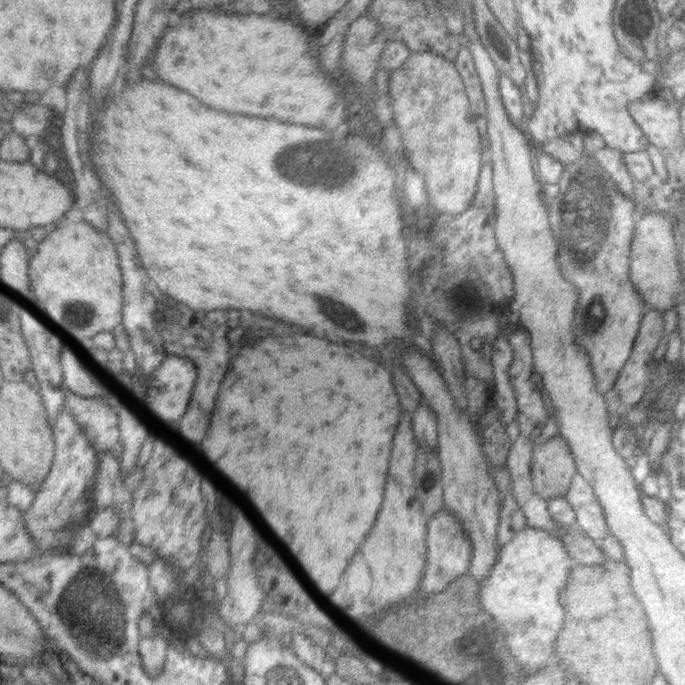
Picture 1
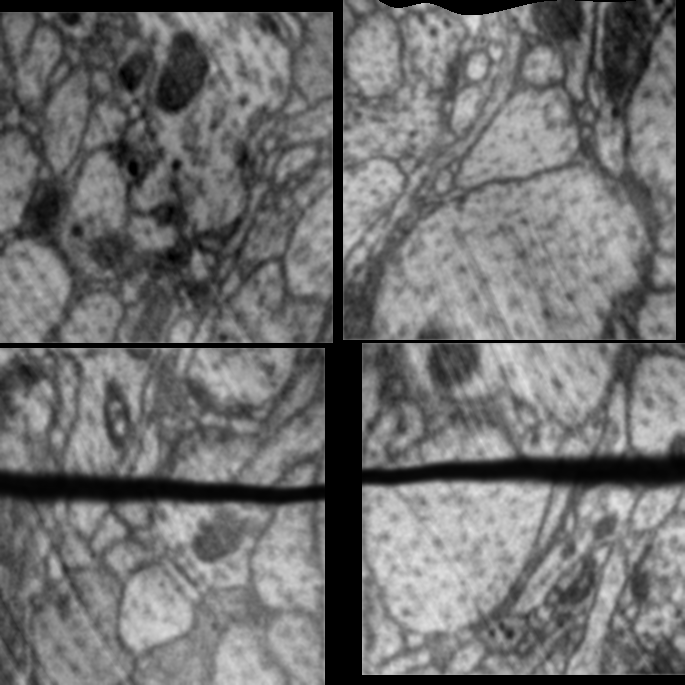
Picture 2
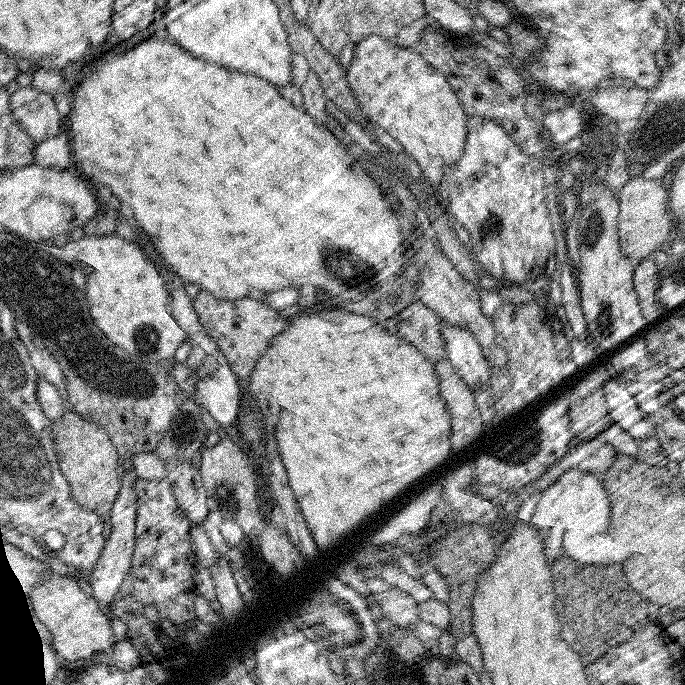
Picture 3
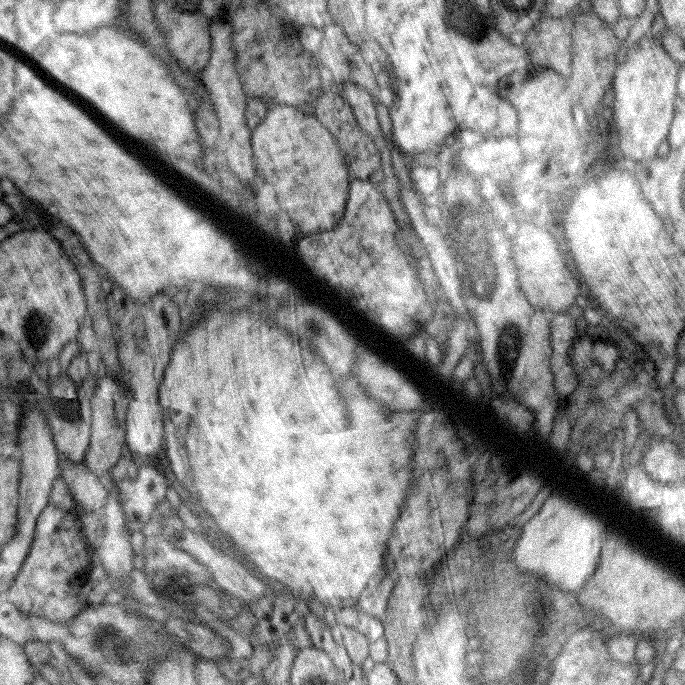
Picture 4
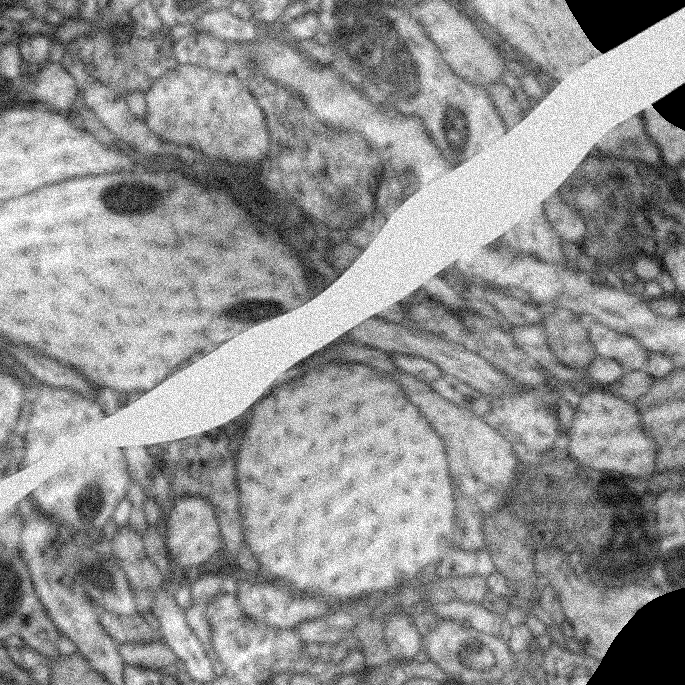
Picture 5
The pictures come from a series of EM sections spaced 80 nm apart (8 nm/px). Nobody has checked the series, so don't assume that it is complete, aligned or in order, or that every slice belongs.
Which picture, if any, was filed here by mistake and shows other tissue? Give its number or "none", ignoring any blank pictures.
none

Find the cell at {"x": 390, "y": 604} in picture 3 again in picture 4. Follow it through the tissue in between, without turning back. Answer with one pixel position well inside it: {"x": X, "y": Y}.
{"x": 359, "y": 648}

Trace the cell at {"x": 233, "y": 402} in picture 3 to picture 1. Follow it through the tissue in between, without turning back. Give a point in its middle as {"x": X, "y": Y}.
{"x": 170, "y": 390}

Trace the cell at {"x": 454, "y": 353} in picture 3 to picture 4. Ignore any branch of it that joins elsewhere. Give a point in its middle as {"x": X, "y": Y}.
{"x": 389, "y": 382}

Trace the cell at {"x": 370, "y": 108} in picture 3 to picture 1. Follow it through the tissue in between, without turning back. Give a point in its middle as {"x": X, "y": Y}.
{"x": 440, "y": 127}

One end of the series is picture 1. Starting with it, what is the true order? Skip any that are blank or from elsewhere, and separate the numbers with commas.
1, 5, 4, 2, 3

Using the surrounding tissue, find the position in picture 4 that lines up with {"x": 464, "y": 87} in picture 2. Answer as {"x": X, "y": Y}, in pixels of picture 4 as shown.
{"x": 195, "y": 10}

